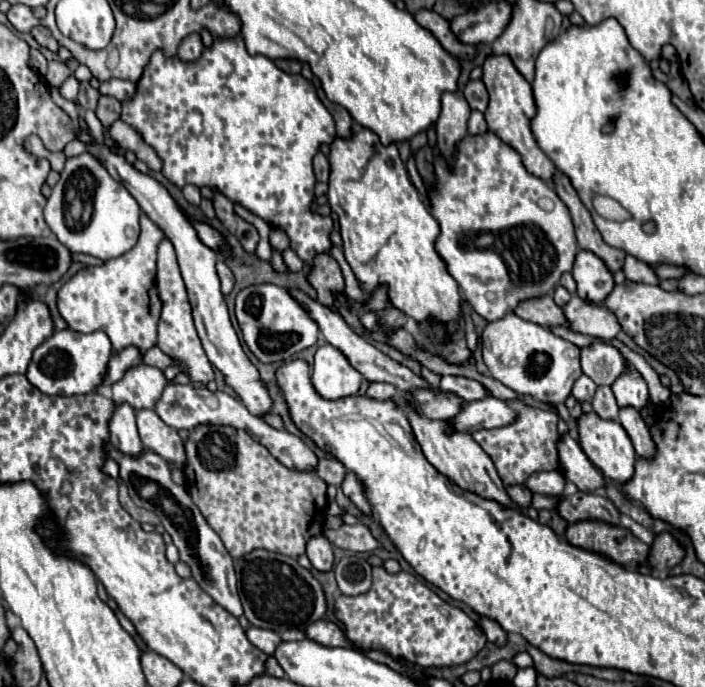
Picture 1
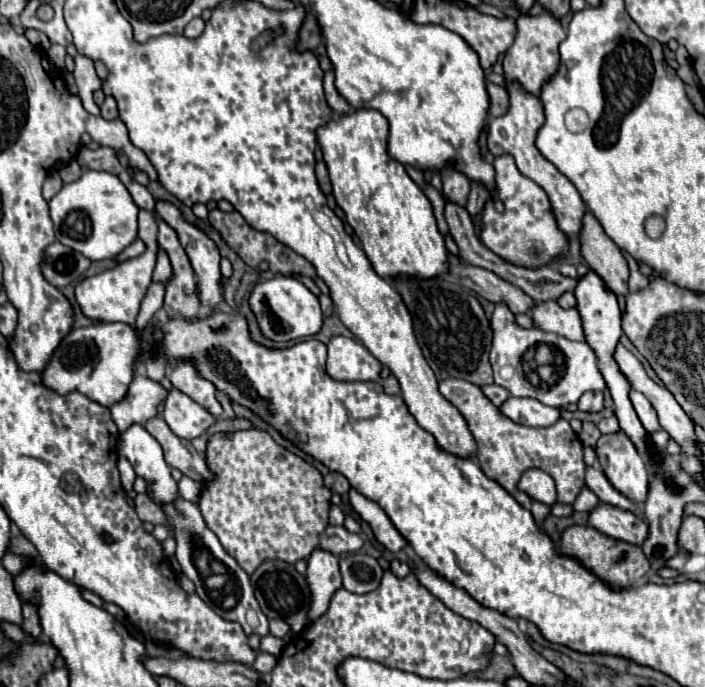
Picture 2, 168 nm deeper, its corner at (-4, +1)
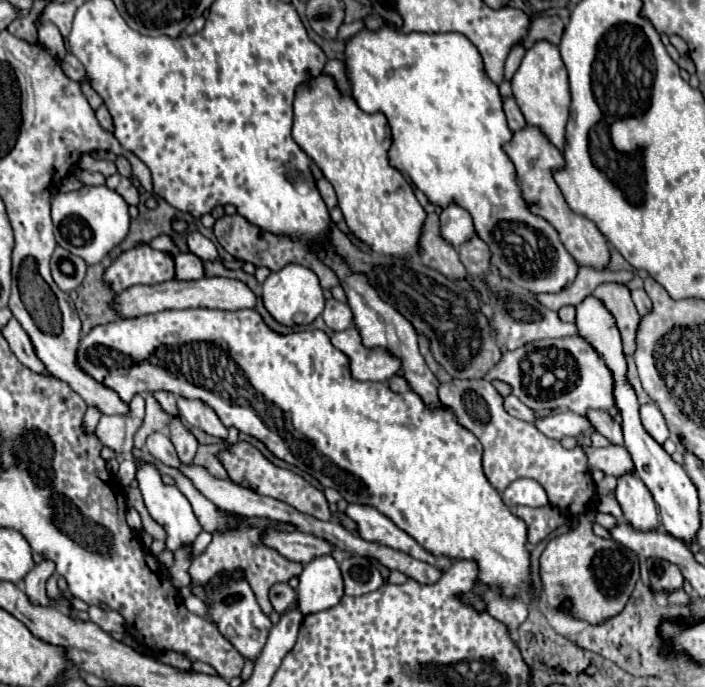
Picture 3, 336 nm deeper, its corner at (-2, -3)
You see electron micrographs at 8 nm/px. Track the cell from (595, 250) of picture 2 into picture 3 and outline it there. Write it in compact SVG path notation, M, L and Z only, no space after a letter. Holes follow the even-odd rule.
M604 282L594 290L594 296L602 300L602 304L612 312L616 318L618 330L622 334L622 344L624 352L632 354L634 352L634 338L636 338L636 328L640 314L630 298L630 290L626 284L620 282Z

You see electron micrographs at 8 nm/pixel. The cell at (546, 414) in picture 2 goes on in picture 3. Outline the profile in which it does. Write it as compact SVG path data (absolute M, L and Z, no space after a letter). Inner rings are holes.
M560 412L560 414L548 414L548 416L536 416L534 426L548 438L560 440L564 436L580 436L590 426L586 416L574 414L574 412Z

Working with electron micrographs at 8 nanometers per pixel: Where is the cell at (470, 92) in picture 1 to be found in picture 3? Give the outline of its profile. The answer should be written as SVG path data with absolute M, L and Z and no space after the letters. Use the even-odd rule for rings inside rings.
M504 98L504 114L506 114L510 130L520 130L520 128L526 126L526 120L524 120L522 112L512 98Z

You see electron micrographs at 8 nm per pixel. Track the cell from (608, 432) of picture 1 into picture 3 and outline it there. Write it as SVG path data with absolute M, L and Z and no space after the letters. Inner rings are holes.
M622 474L618 478L618 486L614 492L618 504L624 510L626 522L630 522L638 530L654 530L658 528L658 512L656 502L652 502L652 494L648 494L648 488L644 482L640 482L640 476Z

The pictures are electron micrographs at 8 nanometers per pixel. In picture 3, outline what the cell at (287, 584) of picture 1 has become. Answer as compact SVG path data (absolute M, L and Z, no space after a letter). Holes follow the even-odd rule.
M278 582L270 588L270 602L278 614L284 614L284 610L292 610L292 606L298 606L296 590L288 582Z

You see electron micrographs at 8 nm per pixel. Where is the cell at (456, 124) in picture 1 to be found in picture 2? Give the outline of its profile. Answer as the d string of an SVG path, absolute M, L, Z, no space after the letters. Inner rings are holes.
M444 168L442 182L444 182L442 196L446 198L446 202L452 202L452 204L464 208L466 200L468 200L468 194L470 194L470 182L466 180L466 176L458 174L452 168Z

